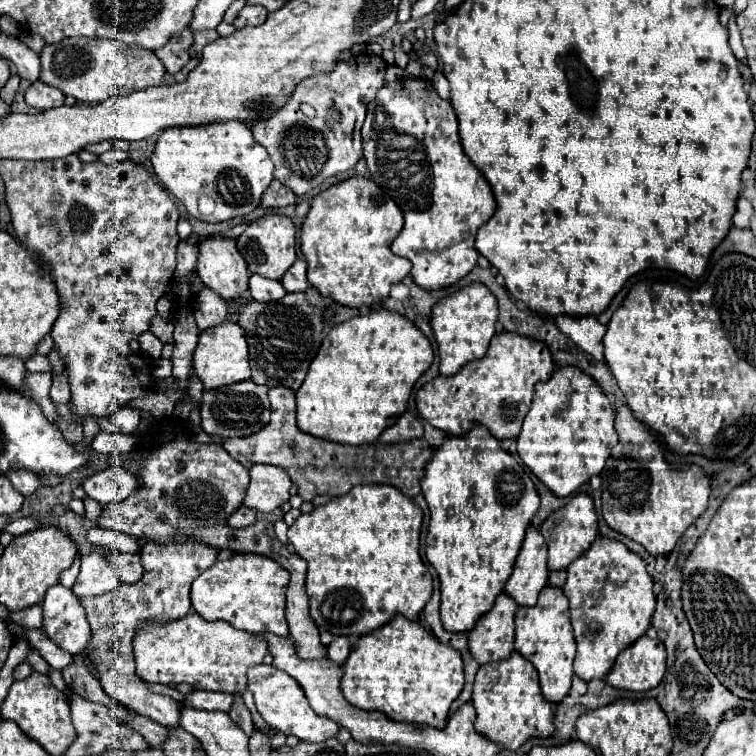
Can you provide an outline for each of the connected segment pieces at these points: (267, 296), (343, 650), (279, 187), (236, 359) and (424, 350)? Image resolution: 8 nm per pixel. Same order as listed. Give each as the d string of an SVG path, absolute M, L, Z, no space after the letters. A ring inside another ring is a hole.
M250 277L250 295L254 301L260 303L270 303L270 301L278 301L286 295L286 289L282 287L280 281L272 281L266 277Z
M334 637L334 641L328 645L328 657L330 657L334 663L344 665L344 661L346 661L348 655L350 655L350 649L352 649L352 645L350 645L348 637Z
M274 181L266 189L260 207L262 209L282 209L282 207L288 207L288 205L294 205L294 203L296 203L296 195L292 193L292 189L288 189L280 181Z
M226 321L218 327L202 331L198 347L194 351L194 373L204 383L204 389L218 389L222 385L232 385L250 379L250 359L244 329L238 323Z
M380 309L344 321L328 333L296 393L298 427L344 445L374 443L406 411L414 383L430 369L434 351L426 335L396 311Z

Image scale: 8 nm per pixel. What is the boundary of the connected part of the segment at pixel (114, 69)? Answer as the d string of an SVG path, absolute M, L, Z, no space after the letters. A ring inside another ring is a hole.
M68 37L60 43L46 45L42 55L40 81L60 89L64 95L76 97L82 103L102 103L120 93L132 93L164 81L164 65L154 51L130 47L116 39L84 39Z

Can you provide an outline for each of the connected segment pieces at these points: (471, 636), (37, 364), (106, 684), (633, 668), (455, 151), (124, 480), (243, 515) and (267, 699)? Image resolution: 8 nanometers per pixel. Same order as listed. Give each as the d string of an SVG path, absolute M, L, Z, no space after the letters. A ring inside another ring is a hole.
M500 593L490 613L486 613L468 633L468 647L478 663L502 661L512 655L516 609L516 601L506 593Z
M35 355L25 363L25 366L31 372L51 372L49 360L42 355Z
M148 541L140 553L144 561L144 577L138 583L134 585L122 583L112 593L78 599L86 611L92 629L84 653L96 667L102 689L120 705L126 705L140 715L148 715L164 727L174 729L178 725L180 717L178 703L172 697L152 693L150 687L144 681L140 681L140 677L136 675L132 639L142 623L150 621L166 625L170 621L186 617L190 611L190 585L204 569L216 563L216 555L218 551L208 549L208 545L176 545L172 541L168 543Z
M640 637L630 649L624 649L606 681L616 689L648 691L660 685L666 673L666 647L656 637Z
M398 79L386 83L368 103L366 121L362 125L364 157L372 179L398 203L404 211L404 229L392 241L392 253L410 259L412 279L420 289L444 289L466 277L478 261L474 247L476 231L494 215L496 199L484 175L472 165L462 151L458 137L458 119L450 101L442 99L428 79Z
M110 465L90 475L82 487L90 499L102 505L108 505L108 503L118 503L130 497L138 487L138 479L126 467Z
M246 505L238 507L232 517L228 517L228 525L234 527L234 529L242 529L242 527L248 527L252 525L252 521L256 521L256 509L248 509Z
M256 665L248 669L248 689L254 693L254 701L258 707L258 713L262 719L276 731L284 735L296 735L302 741L326 741L334 737L340 729L340 725L328 717L320 717L312 711L312 707L306 701L306 695L302 687L284 671L272 667L272 665Z

